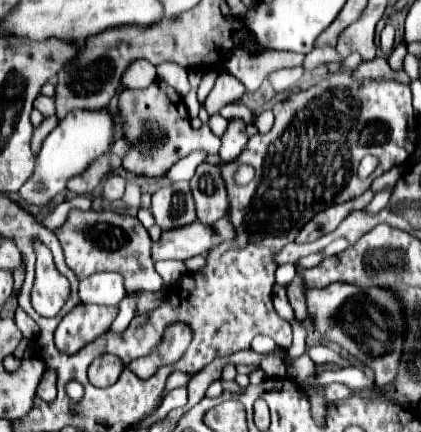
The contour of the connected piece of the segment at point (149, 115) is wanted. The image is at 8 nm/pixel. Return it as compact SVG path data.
M158 80L156 84L166 90L164 100L150 100L148 96L120 96L120 112L124 116L122 134L132 144L128 156L124 156L122 160L122 168L136 176L164 176L174 162L188 156L190 152L204 150L218 154L221 146L220 138L208 126L202 126L198 130L190 126L188 110L172 88L168 88L162 80Z

